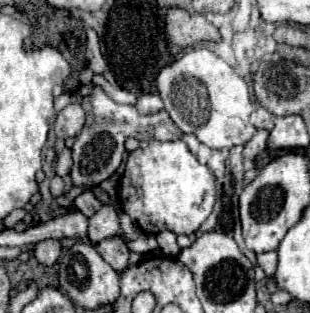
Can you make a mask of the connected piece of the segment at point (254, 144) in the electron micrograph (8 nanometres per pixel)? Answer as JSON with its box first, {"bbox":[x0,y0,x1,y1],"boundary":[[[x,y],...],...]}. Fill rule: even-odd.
{"bbox":[243,130,269,160],"boundary":[[[257,130],[255,136],[245,144],[245,150],[243,150],[243,156],[253,160],[255,156],[259,156],[265,148],[267,148],[267,136],[269,132],[267,130]]]}

